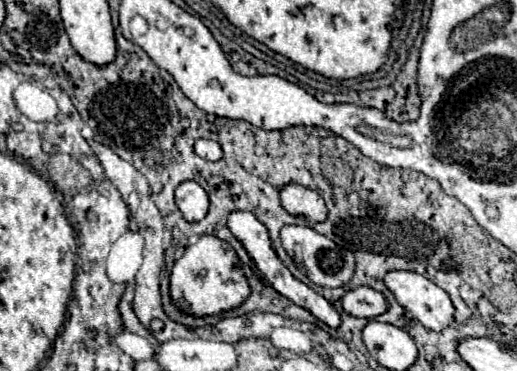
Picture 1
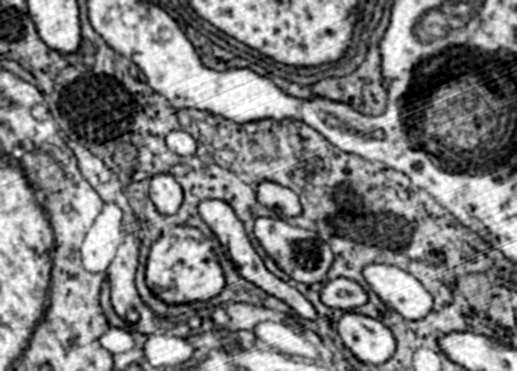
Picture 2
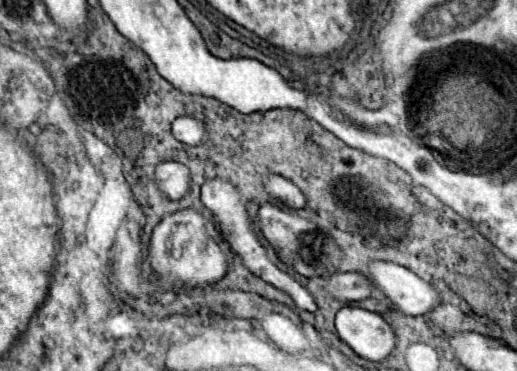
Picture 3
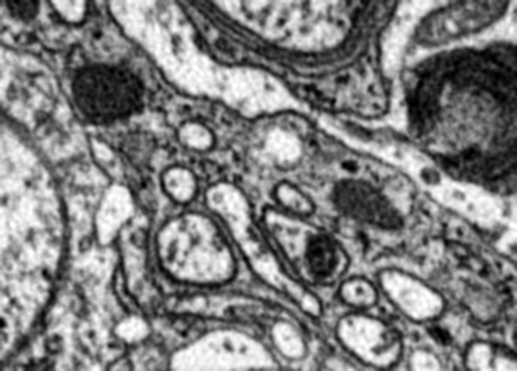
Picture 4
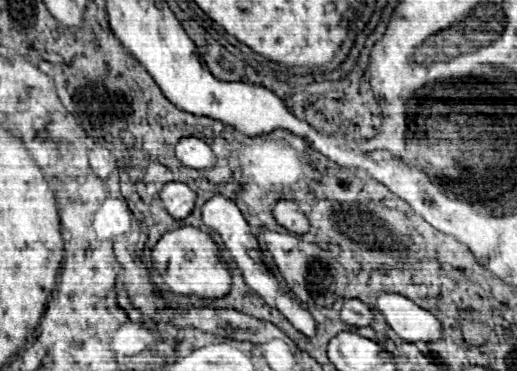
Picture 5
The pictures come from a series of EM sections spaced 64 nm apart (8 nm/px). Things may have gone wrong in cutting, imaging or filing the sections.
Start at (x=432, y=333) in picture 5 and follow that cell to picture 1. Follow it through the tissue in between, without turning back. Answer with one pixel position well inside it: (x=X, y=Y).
(x=421, y=297)

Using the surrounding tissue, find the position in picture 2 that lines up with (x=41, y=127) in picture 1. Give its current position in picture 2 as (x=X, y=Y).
(x=11, y=124)

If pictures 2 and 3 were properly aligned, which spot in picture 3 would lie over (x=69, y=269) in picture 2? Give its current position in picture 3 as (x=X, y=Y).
(x=69, y=252)

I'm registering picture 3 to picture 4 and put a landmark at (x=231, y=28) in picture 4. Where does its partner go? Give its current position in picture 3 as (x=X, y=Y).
(x=226, y=22)

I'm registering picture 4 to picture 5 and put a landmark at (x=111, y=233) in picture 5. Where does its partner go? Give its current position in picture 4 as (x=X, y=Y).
(x=117, y=219)

